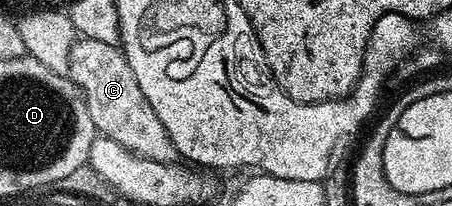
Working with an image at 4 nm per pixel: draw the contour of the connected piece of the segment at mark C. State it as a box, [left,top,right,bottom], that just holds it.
[68,37,180,163]

